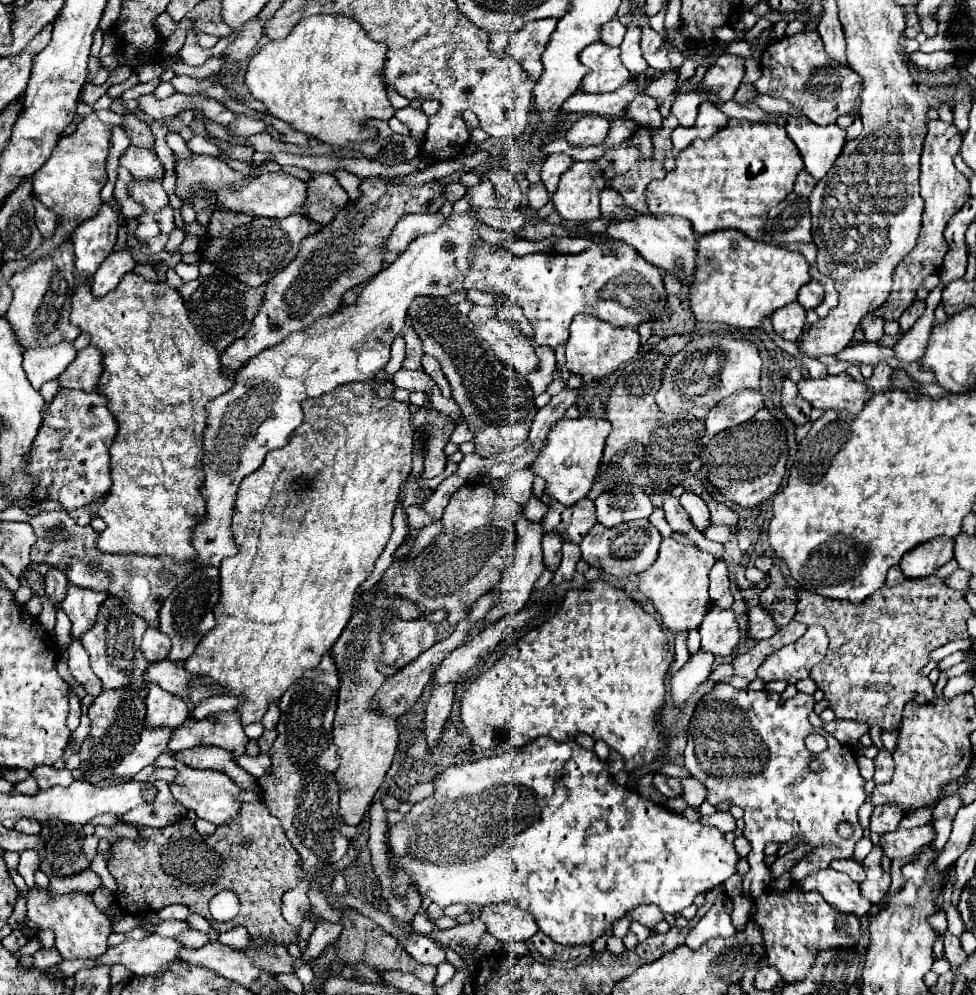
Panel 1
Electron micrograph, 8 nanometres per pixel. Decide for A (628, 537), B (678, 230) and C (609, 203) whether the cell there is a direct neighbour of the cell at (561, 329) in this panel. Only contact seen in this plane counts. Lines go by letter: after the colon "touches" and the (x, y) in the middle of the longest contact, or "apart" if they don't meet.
A: apart
B: touches (643, 257)
C: apart

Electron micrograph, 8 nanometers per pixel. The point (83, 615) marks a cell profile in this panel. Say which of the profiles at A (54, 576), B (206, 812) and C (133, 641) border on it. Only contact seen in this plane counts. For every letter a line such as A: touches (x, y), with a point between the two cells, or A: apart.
A: touches (65, 594)
B: apart
C: touches (95, 619)

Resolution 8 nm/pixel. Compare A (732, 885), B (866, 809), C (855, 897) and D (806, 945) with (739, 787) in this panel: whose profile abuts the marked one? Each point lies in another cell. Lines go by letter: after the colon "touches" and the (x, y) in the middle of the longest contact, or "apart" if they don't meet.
A: touches (741, 887)
B: touches (858, 816)
C: touches (810, 873)
D: touches (760, 895)

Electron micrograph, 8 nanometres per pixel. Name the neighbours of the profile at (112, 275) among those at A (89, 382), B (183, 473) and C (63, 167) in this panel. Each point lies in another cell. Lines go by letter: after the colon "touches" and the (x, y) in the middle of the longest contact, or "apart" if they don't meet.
A: apart
B: touches (110, 291)
C: apart

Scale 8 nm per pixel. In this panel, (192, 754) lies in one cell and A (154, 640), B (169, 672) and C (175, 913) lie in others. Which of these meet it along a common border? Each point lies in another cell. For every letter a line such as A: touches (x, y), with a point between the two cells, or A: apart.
A: apart
B: apart
C: apart

